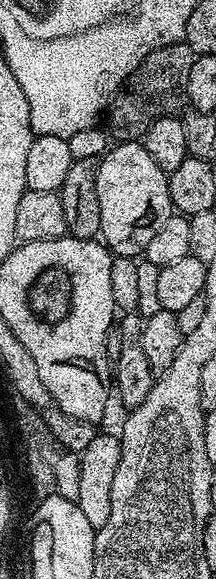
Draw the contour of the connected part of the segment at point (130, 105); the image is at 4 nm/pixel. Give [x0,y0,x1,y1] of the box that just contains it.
[105,41,196,143]

